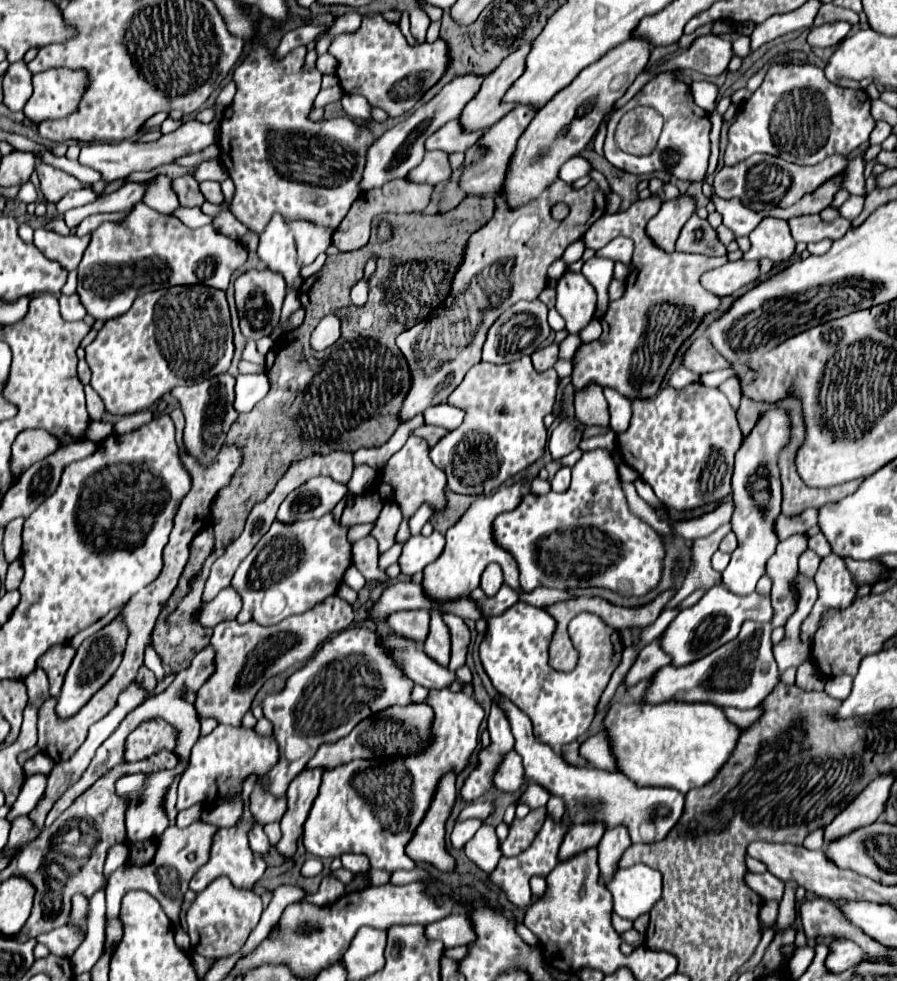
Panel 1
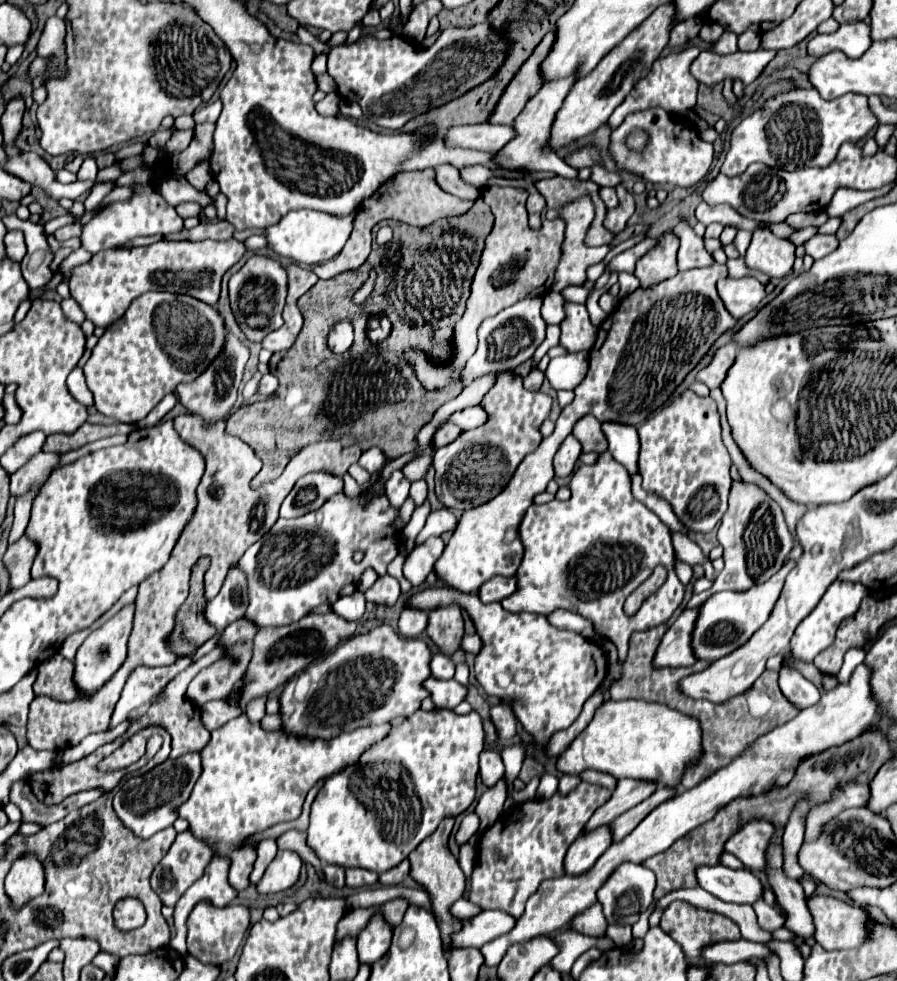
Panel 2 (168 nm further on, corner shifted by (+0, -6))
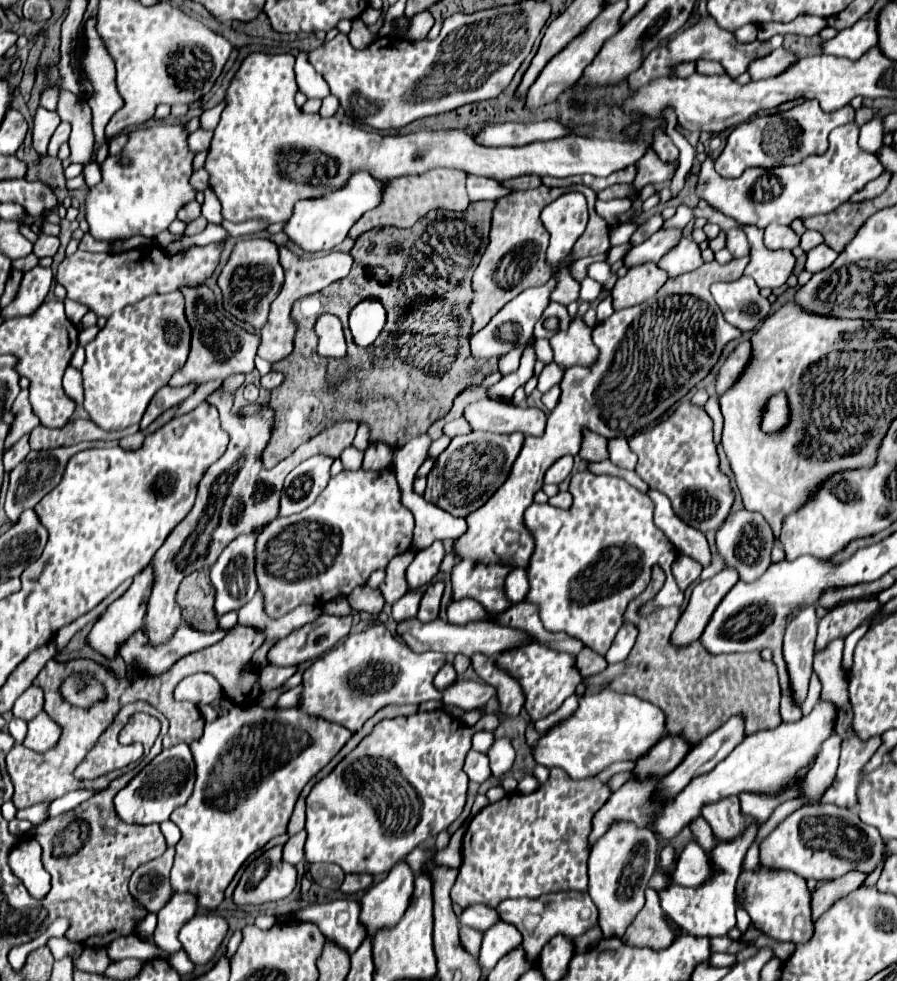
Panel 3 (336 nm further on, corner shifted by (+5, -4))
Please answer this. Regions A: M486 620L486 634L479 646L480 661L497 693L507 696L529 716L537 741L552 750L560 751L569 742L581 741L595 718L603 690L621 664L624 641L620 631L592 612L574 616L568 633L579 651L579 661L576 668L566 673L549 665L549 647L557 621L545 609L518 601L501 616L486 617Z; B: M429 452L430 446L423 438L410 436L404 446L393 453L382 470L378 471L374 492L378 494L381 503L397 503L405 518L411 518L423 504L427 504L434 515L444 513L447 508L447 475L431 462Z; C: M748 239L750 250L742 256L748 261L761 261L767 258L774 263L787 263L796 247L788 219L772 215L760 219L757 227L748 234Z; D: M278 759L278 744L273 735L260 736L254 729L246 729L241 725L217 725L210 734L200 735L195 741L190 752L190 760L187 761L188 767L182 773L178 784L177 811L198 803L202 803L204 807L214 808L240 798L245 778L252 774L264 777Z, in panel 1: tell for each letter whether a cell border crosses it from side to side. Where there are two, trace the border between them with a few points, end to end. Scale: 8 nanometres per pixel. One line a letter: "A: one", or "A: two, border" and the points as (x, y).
A: one
B: one
C: one
D: one

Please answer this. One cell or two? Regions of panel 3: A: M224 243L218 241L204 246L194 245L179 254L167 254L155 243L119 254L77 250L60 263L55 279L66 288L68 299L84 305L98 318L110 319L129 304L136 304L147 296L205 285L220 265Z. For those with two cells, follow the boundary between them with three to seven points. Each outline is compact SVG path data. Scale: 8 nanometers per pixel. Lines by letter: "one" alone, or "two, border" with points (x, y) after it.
A: one

